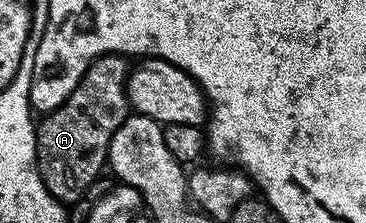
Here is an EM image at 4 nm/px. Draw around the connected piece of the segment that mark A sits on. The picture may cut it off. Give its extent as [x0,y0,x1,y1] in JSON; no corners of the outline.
[36,53,131,201]

